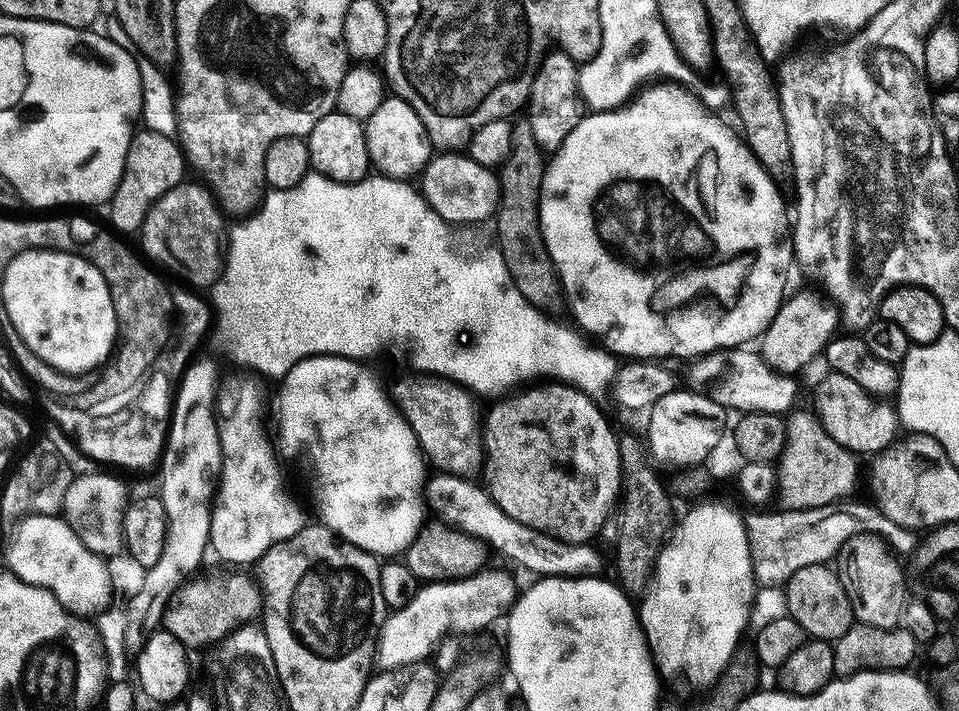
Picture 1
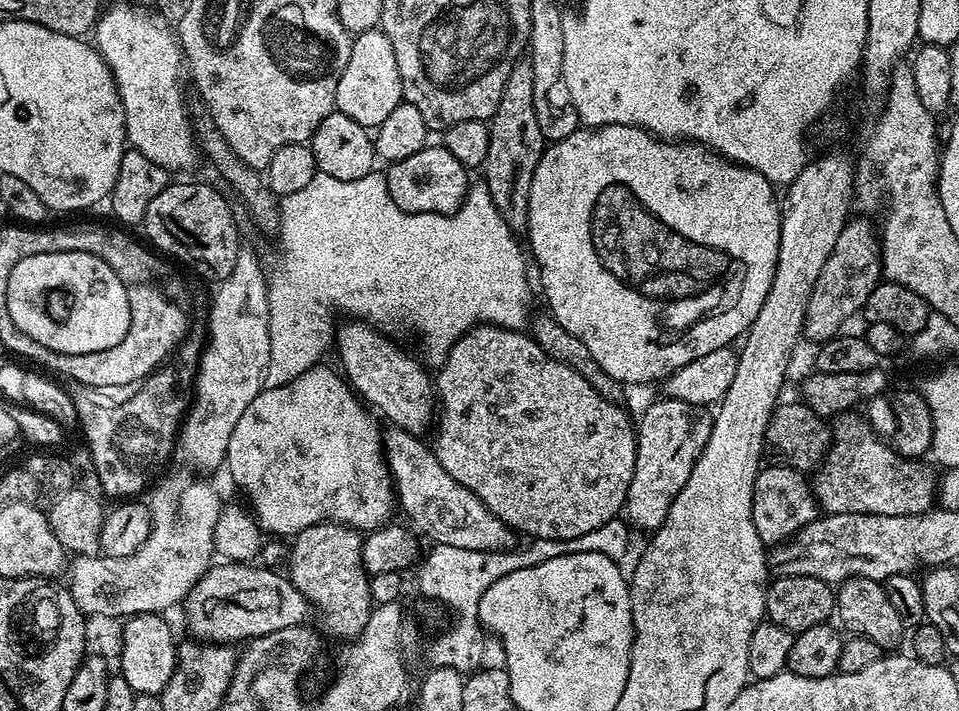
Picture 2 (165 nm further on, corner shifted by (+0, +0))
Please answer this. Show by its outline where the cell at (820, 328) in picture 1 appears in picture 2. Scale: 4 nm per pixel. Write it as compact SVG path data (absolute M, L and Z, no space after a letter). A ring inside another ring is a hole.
M862 218L849 219L844 224L844 228L830 252L830 257L822 266L821 273L818 274L818 281L814 284L814 290L811 291L810 302L807 303L807 312L804 318L805 337L814 340L816 344L821 344L839 335L844 322L863 309L866 299L873 292L874 286L881 281L881 278L882 256L875 227L872 228L871 224Z

